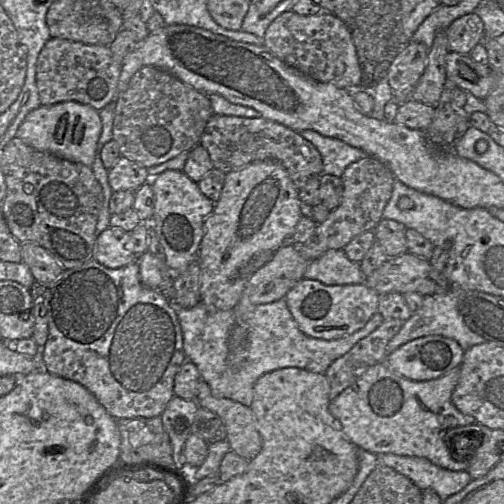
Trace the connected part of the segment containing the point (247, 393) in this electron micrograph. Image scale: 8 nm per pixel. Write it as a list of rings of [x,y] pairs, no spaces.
[[[285,298],[257,305],[248,320],[245,343],[235,351],[229,349],[230,331],[234,324],[232,310],[219,310],[199,301],[192,308],[176,308],[181,327],[186,359],[193,362],[212,395],[228,398],[250,407],[254,385],[263,374],[282,368],[295,367],[313,373],[324,374],[329,366],[347,353],[359,340],[373,332],[383,321],[376,312],[364,327],[336,340],[323,340],[304,334],[287,307]]]

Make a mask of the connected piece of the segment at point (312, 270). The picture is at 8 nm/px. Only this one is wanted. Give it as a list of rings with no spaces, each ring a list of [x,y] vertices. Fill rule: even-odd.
[[[343,249],[329,250],[309,262],[304,277],[325,285],[365,283],[360,264],[351,261]]]

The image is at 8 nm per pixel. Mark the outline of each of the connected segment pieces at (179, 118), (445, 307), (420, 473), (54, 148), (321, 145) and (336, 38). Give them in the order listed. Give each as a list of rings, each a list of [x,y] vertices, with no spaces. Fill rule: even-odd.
[[[153,66],[138,70],[131,77],[127,89],[118,93],[114,102],[112,139],[117,143],[122,157],[145,168],[162,164],[198,145],[208,120],[214,114],[208,95],[189,87],[171,73]]]
[[[447,291],[424,296],[421,308],[412,313],[412,315],[403,322],[402,328],[388,342],[386,347],[387,355],[409,341],[429,335],[441,335],[454,339],[465,351],[474,345],[486,342],[485,338],[473,332],[466,325],[459,312],[458,299],[456,298],[455,293]]]
[[[375,454],[378,465],[394,469],[409,478],[421,491],[432,490],[442,501],[461,491],[472,478],[467,471],[450,471],[425,458]]]
[[[69,101],[51,106],[41,105],[31,111],[19,126],[16,137],[39,151],[91,168],[101,130],[102,123],[98,111],[89,105]]]
[[[314,130],[298,132],[318,150],[323,163],[323,173],[341,177],[348,165],[360,160],[367,154],[345,142],[326,137]]]
[[[322,10],[316,15],[283,12],[269,25],[264,45],[290,67],[319,82],[354,90],[360,87],[361,70],[357,52],[347,24],[333,13]]]

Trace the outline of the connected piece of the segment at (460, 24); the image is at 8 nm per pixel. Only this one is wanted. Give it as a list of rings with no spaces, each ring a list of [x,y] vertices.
[[[468,13],[454,20],[446,29],[450,52],[469,54],[485,38],[484,24],[475,13]]]

